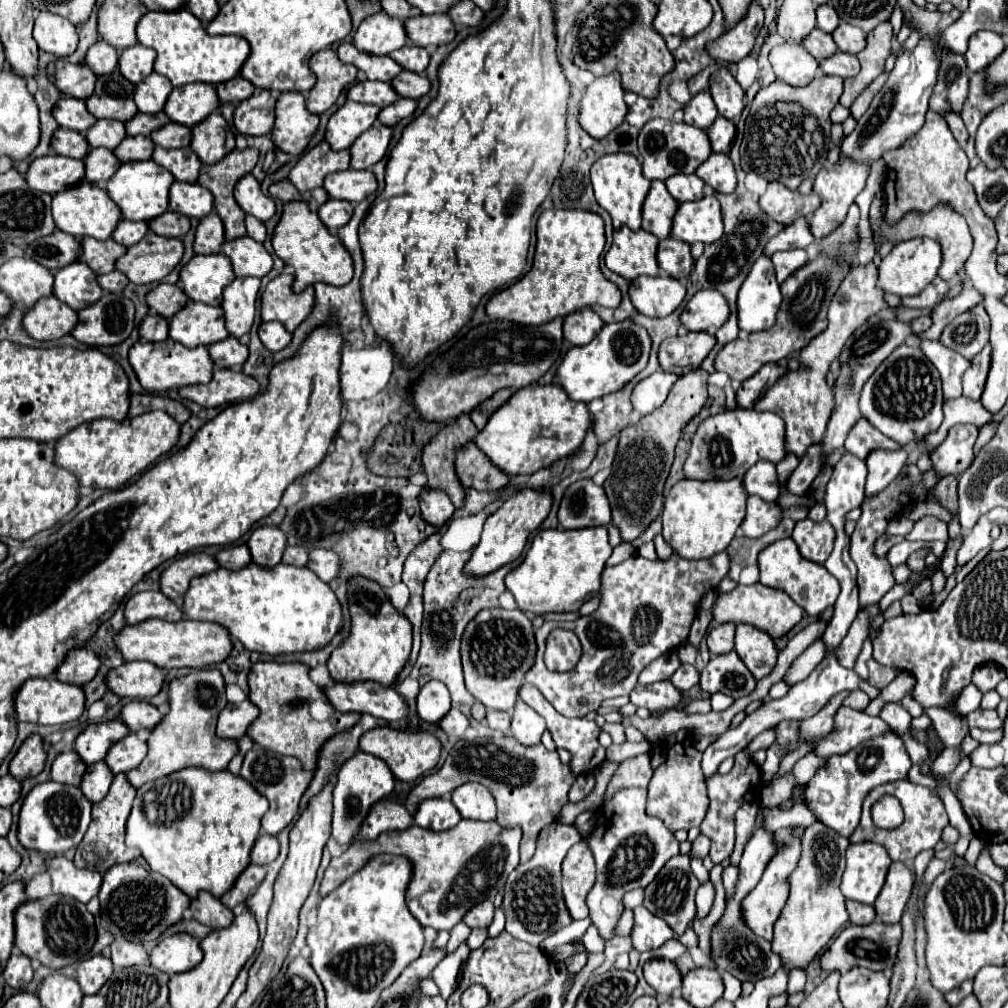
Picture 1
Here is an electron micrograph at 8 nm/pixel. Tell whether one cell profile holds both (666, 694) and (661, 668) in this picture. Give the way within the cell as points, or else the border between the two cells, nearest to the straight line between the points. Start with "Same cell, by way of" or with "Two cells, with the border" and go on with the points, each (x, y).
Two cells, with the border (637, 684), (651, 685), (652, 683), (657, 683), (658, 681), (670, 680)

